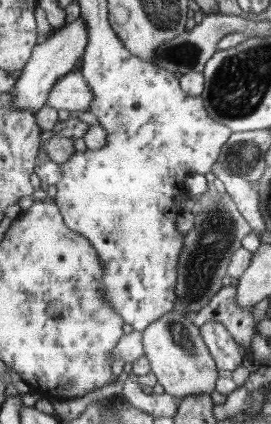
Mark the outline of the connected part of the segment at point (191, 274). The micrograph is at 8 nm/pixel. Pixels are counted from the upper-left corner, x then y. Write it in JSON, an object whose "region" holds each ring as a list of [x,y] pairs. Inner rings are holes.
{"region":[[[209,188],[205,193],[191,199],[191,210],[196,210],[194,227],[186,233],[183,248],[179,254],[177,267],[178,283],[175,285],[175,304],[173,310],[181,312],[186,318],[194,317],[220,290],[222,278],[228,274],[229,260],[238,248],[240,238],[251,232],[251,228],[236,211],[228,193]]]}

